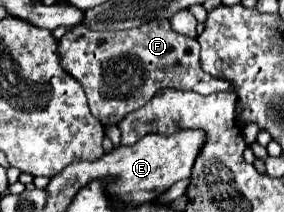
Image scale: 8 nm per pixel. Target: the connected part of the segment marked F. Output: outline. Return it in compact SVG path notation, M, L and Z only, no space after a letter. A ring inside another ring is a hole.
M157 19L149 21L137 29L129 31L89 31L83 25L73 27L69 33L65 33L59 39L59 53L63 69L69 71L85 89L85 95L89 99L89 109L103 125L107 123L119 123L127 113L143 107L159 89L179 89L179 91L195 91L199 95L209 95L217 91L233 91L231 83L225 79L217 79L207 75L201 69L199 63L199 43L193 37L181 35L171 29L169 19Z

